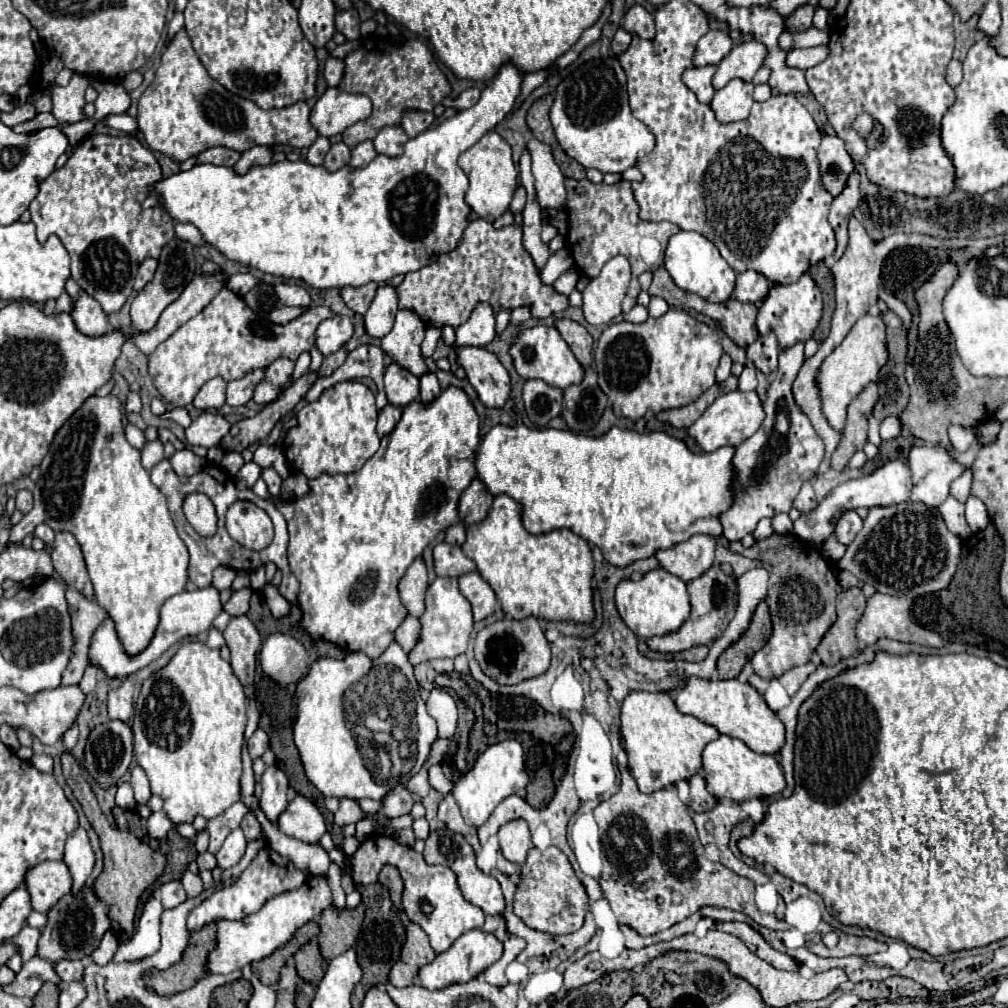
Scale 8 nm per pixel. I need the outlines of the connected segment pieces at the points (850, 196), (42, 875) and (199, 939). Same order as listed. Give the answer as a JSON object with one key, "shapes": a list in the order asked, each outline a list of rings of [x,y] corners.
{"shapes":[[[[854,169],[842,189],[842,193],[838,197],[834,197],[834,203],[830,207],[830,215],[828,215],[828,221],[836,233],[836,257],[840,257],[846,249],[846,243],[848,243],[848,219],[854,211],[854,207],[858,205],[860,201],[860,175],[858,171]]],[[[42,861],[26,873],[26,889],[32,899],[32,907],[40,913],[48,909],[72,889],[72,877],[66,863]]],[[[208,923],[202,931],[194,931],[190,943],[178,963],[170,969],[150,969],[144,973],[146,985],[158,995],[174,995],[184,989],[190,989],[206,973],[206,957],[214,949],[216,923]]]]}

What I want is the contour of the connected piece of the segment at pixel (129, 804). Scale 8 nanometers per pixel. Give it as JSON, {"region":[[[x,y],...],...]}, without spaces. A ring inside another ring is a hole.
{"region":[[[118,785],[116,805],[122,807],[122,809],[132,809],[134,807],[134,797],[132,797],[132,787],[130,785]]]}

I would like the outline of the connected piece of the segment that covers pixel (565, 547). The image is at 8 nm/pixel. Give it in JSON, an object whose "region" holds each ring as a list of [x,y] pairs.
{"region":[[[494,497],[488,517],[466,527],[462,551],[476,563],[476,571],[494,589],[504,613],[512,619],[536,617],[544,621],[588,623],[594,617],[594,561],[588,541],[570,529],[554,529],[544,535],[530,535],[522,527],[520,511],[520,503],[516,503],[512,497]]]}

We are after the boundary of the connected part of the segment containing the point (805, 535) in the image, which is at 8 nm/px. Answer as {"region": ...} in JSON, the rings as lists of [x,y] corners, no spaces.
{"region":[[[892,459],[892,461],[886,461],[882,467],[878,467],[874,473],[870,475],[864,475],[856,481],[846,481],[842,485],[838,485],[824,501],[818,503],[816,509],[812,509],[808,515],[802,513],[796,521],[794,521],[794,529],[792,533],[814,545],[814,547],[820,547],[822,541],[834,531],[834,523],[838,521],[840,513],[842,511],[848,511],[848,509],[856,509],[856,507],[872,507],[872,505],[896,505],[896,503],[902,503],[902,501],[908,501],[912,495],[912,473],[910,473],[910,467],[906,461],[902,459]]]}

